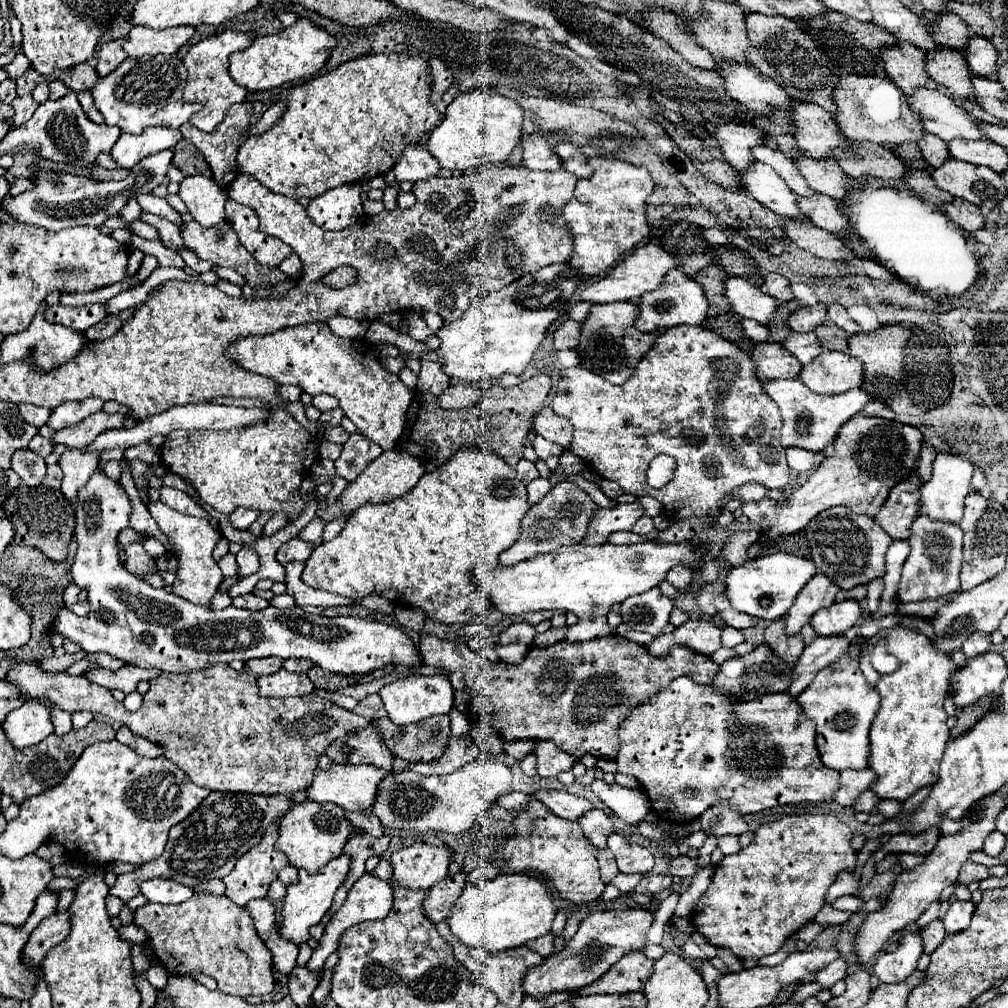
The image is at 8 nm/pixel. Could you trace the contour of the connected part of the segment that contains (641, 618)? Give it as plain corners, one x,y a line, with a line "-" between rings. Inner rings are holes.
655,588
647,590
647,594
627,598
627,602
623,602
621,606
621,616
629,628
659,636
663,626
669,622
671,610
673,602
663,596
659,588

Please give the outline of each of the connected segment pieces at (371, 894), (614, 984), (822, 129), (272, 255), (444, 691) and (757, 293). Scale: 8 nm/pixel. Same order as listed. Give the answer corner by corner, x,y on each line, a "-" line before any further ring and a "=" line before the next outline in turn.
365,872
365,874
353,884
353,888
349,890
349,896
347,896
345,904
335,912
335,916
333,916
333,918
329,920
329,924
325,926
325,934
323,934
323,938
319,940
319,948
315,948
315,952
313,952
313,956
311,956
311,960
309,960
307,966
311,966
311,970
321,970
323,964
325,964
325,960
327,960
327,956
337,950
339,938
341,938
341,934
343,934
349,926
359,924
359,922
365,922
365,920
383,920
383,918
389,914
391,906
393,906
393,890
391,890
391,886
389,886
385,880
379,880
377,876
=
631,952
623,956
615,966
609,968
599,980
589,986
575,990
579,996
587,994
625,994
625,992
643,992
645,982
653,974
653,960
645,958
643,952
=
793,102
791,122
795,124
795,136
799,148
811,158
833,158
835,150
845,150
851,142
837,128
835,118
815,104
=
227,200
225,212
227,222
233,226
239,242
263,266
277,268
279,262
291,254
291,246
287,246
283,240
259,230
259,218
251,208
241,206
235,200
=
407,676
391,684
385,684
379,690
379,696
385,704
389,718
401,726
419,722
435,714
449,714
453,708
453,688
447,676
=
737,276
727,278
727,298
733,306
733,312
737,312
741,318
753,318
765,326
781,306
777,298
771,298
751,282

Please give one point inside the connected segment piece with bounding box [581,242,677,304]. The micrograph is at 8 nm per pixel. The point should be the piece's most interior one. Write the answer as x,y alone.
644,270

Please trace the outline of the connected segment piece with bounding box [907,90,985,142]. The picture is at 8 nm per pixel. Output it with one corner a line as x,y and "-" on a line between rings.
919,90
907,98
911,108
923,118
925,130
943,138
945,142
955,138
985,140
983,132
979,130
979,120
957,106
947,94
939,90

